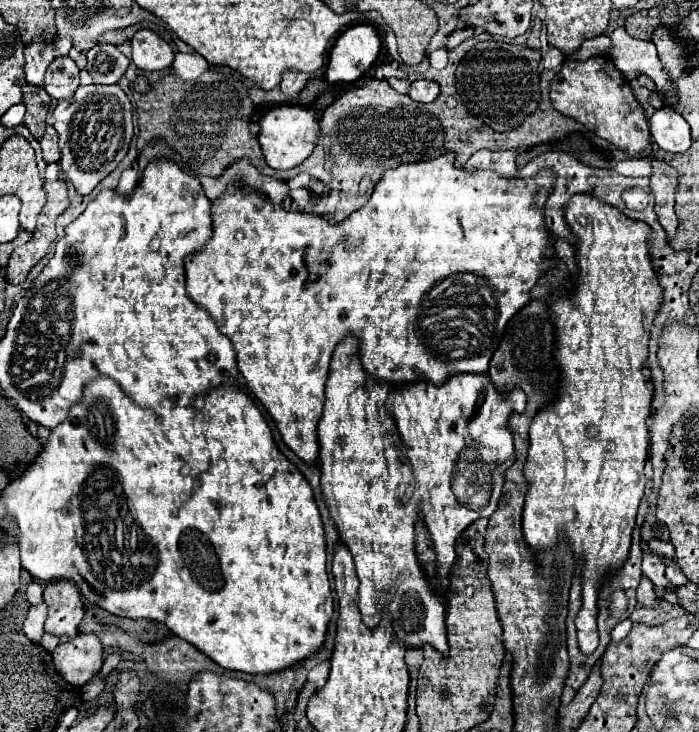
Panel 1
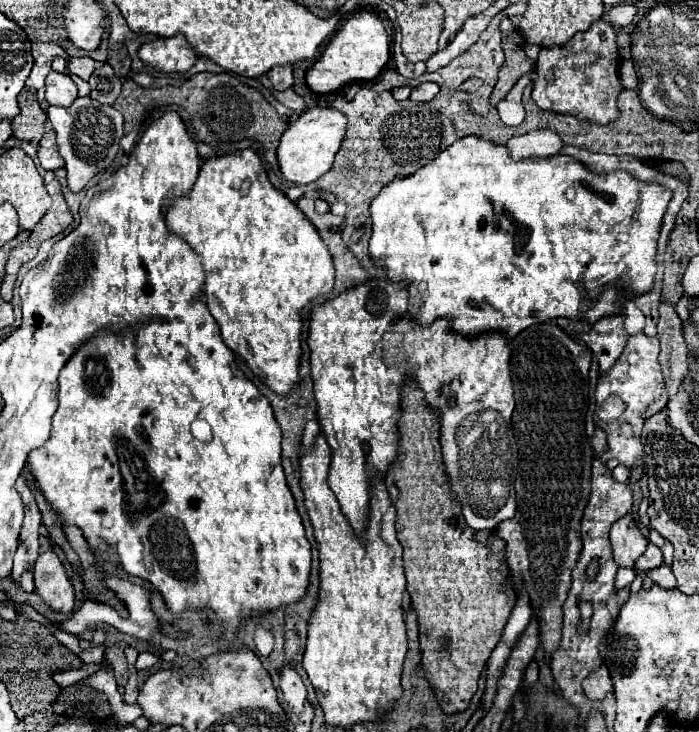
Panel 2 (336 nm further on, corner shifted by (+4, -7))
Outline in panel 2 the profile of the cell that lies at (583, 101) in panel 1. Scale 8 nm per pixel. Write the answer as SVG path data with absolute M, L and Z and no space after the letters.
M597 20L589 30L577 32L567 44L541 50L531 96L541 110L581 116L581 120L593 120L607 126L619 116L617 98L623 90L619 66L621 56L617 52L615 30L605 20Z

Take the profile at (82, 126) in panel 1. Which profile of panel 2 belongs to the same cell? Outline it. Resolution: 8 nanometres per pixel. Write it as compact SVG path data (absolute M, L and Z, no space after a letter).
M85 96L77 98L69 108L49 106L47 116L57 132L57 146L61 158L65 160L69 190L81 192L99 172L111 168L123 136L123 114L113 106L97 104L93 98Z

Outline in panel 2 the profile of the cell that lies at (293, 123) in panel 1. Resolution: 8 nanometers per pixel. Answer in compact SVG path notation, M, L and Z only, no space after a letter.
M311 108L305 110L289 128L283 132L277 146L277 162L281 176L295 184L309 184L321 178L333 164L333 156L345 136L347 118L335 108Z

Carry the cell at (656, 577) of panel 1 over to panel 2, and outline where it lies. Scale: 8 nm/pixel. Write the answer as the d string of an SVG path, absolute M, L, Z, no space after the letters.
M649 544L649 546L647 546L647 550L645 550L645 554L643 554L643 556L637 560L637 564L635 564L635 570L639 570L639 572L647 572L647 570L659 568L661 564L663 564L661 550L659 550L657 546Z

